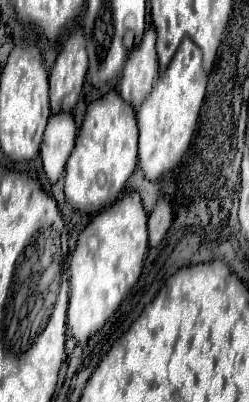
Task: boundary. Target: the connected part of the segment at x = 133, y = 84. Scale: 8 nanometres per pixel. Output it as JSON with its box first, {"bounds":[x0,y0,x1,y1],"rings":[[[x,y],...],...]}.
{"bounds":[118,28,158,108],"rings":[[[148,28],[142,44],[130,52],[122,78],[118,82],[118,94],[122,100],[138,108],[158,76],[158,56],[156,56],[156,30]]]}

